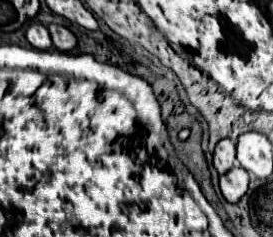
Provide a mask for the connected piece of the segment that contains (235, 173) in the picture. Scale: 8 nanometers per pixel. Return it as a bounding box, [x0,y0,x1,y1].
[219,166,249,204]

